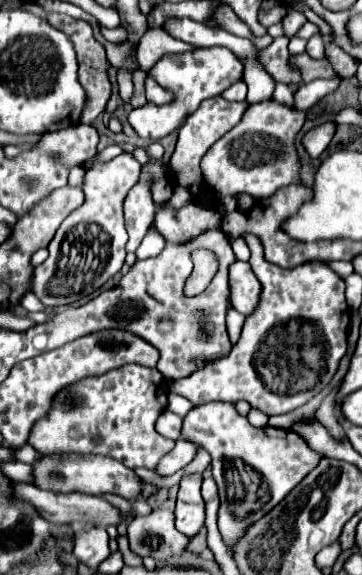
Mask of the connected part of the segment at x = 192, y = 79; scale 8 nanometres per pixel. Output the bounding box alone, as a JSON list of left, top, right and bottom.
[129,48,235,140]

